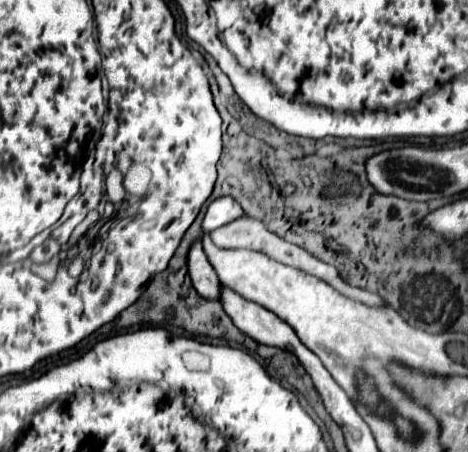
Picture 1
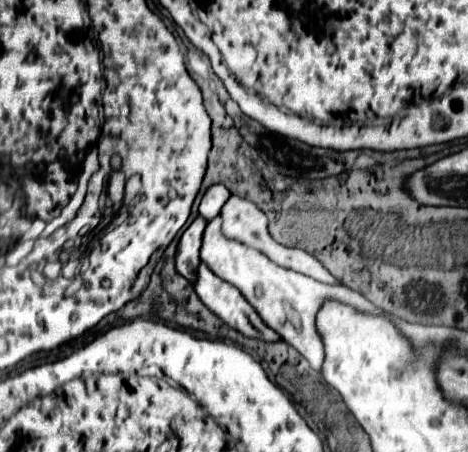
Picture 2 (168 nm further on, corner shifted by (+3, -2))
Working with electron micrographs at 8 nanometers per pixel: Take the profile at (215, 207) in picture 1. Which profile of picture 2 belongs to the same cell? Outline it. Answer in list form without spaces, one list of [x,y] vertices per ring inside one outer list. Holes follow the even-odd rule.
[[[213,185],[207,189],[207,193],[201,199],[199,205],[199,213],[205,221],[211,221],[213,217],[217,217],[225,205],[225,201],[231,197],[229,189],[225,185]]]

